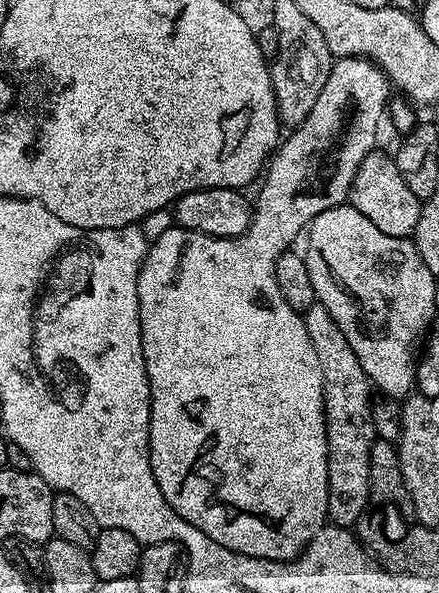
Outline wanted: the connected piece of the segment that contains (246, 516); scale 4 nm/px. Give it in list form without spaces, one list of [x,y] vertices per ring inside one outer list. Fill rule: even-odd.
[[[335,58],[334,66],[328,73],[328,81],[324,81],[324,89],[320,89],[320,97],[316,97],[316,105],[312,105],[312,113],[308,113],[308,117],[304,117],[304,121],[289,132],[290,136],[287,139],[285,136],[281,140],[280,146],[272,156],[272,162],[265,168],[264,178],[261,180],[262,188],[258,191],[258,200],[256,198],[253,200],[250,224],[246,232],[231,239],[217,239],[211,235],[172,225],[164,233],[153,236],[152,242],[147,246],[144,261],[140,265],[138,308],[144,361],[150,382],[152,473],[156,477],[156,485],[160,485],[160,493],[164,493],[164,501],[168,501],[168,505],[172,505],[172,509],[176,509],[176,513],[184,517],[186,523],[196,525],[200,533],[212,537],[216,545],[224,545],[224,549],[236,555],[250,555],[259,561],[296,559],[310,543],[314,534],[327,522],[328,437],[324,381],[320,373],[320,361],[316,361],[316,349],[312,349],[312,341],[308,337],[306,320],[292,309],[292,305],[288,305],[288,301],[284,301],[280,285],[276,285],[276,261],[280,261],[280,253],[291,250],[297,239],[299,242],[300,236],[310,226],[310,222],[320,213],[324,213],[324,209],[338,207],[349,200],[350,186],[356,175],[356,169],[360,167],[360,161],[370,151],[375,150],[378,122],[382,119],[382,110],[384,112],[387,110],[391,95],[390,80],[369,59]]]

